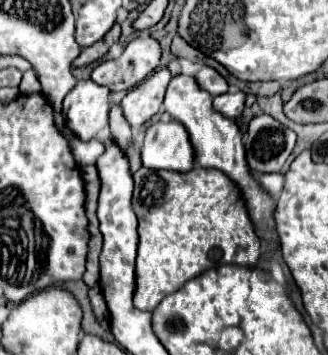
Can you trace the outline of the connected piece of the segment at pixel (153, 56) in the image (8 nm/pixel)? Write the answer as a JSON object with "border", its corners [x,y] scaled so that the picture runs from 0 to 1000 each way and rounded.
{"border":[[[421,101],[390,118],[366,163],[305,175],[280,203],[280,225],[293,237],[329,242],[341,259],[402,254],[488,186],[488,158],[494,135],[470,101]]]}

